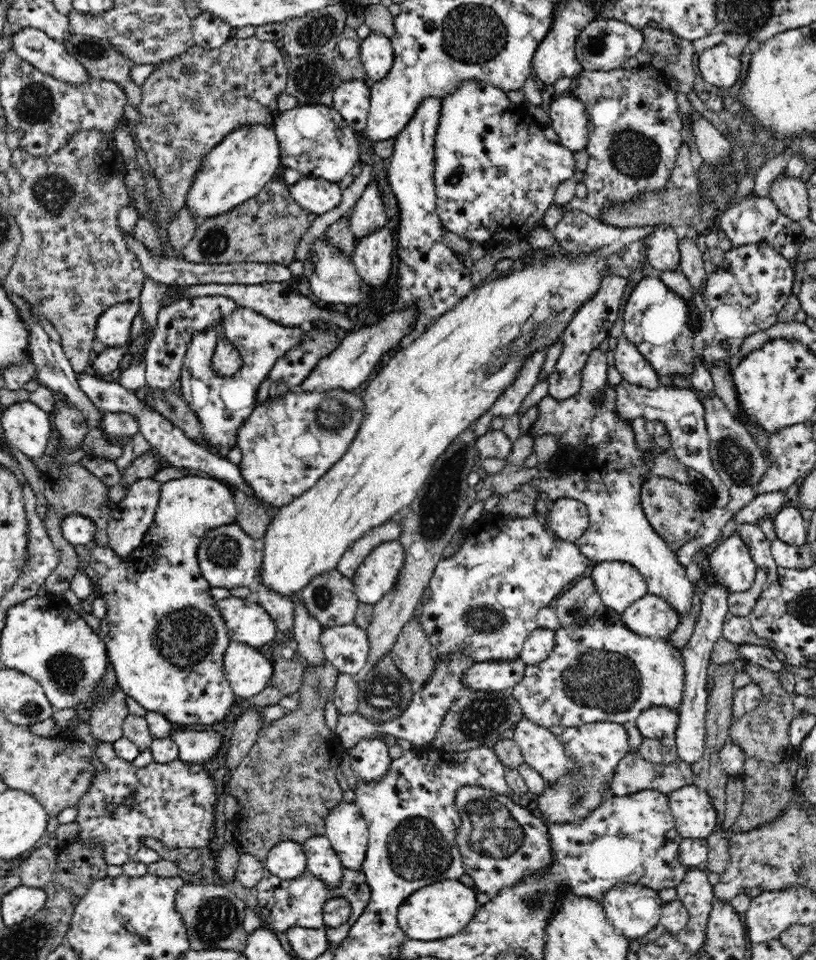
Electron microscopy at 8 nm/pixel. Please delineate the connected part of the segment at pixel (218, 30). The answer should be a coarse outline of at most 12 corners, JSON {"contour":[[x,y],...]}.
{"contour":[[201,12],[191,20],[194,44],[214,50],[231,28]]}

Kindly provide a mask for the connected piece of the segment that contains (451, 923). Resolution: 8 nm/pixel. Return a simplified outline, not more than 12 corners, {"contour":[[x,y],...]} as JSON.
{"contour":[[444,880],[398,907],[408,939],[458,934],[479,907],[477,890]]}

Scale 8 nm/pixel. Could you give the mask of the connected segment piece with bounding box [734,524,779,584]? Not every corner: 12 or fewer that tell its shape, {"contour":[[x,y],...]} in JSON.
{"contour":[[742,524],[736,535],[744,539],[754,562],[778,584],[778,565],[771,542],[758,524]]}

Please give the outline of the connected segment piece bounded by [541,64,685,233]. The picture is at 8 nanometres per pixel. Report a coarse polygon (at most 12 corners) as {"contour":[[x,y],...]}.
{"contour":[[651,64],[583,69],[587,195],[568,210],[664,189],[684,143],[676,94]]}

